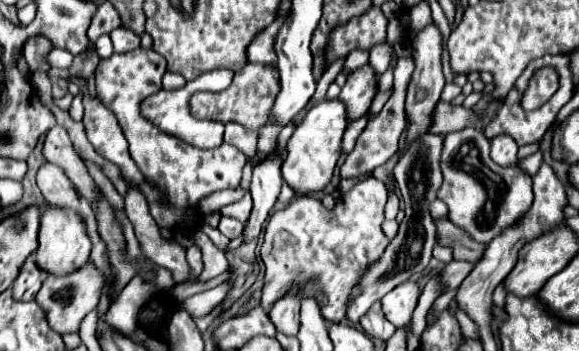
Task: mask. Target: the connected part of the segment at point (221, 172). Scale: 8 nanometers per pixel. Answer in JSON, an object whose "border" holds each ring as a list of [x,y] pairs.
{"border":[[[134,49],[128,53],[114,53],[110,59],[100,61],[96,67],[96,89],[98,99],[116,115],[128,145],[130,155],[140,167],[140,171],[156,183],[150,187],[146,183],[140,185],[142,193],[150,203],[150,213],[156,219],[158,227],[176,229],[176,225],[184,231],[192,231],[198,225],[198,201],[212,191],[220,189],[236,189],[242,179],[242,167],[246,165],[246,157],[238,153],[236,147],[222,143],[216,149],[202,151],[194,145],[182,143],[176,137],[160,133],[162,129],[154,127],[140,115],[140,103],[162,89],[162,75],[166,73],[166,61],[154,49]]]}

